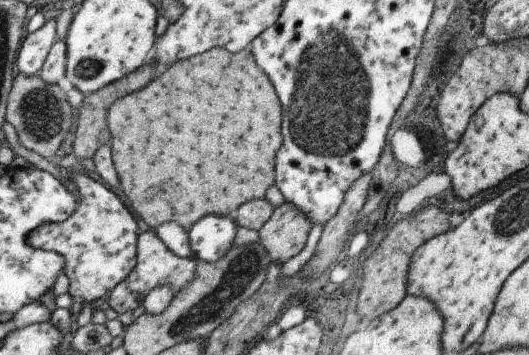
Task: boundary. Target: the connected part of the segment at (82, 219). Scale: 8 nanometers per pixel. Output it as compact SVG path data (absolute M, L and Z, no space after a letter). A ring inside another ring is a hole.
M73 169L69 184L74 184L76 188L74 193L76 207L73 214L60 223L42 224L28 235L27 242L36 249L53 251L63 259L62 273L68 280L68 289L65 293L70 296L69 312L73 322L83 304L88 302L90 306L94 307L104 303L110 290L133 270L136 263L136 238L139 230L133 216L119 201L119 198L111 190L105 188L101 182L90 178L87 172Z

